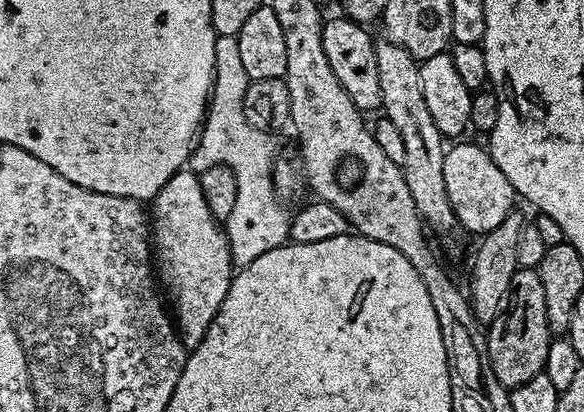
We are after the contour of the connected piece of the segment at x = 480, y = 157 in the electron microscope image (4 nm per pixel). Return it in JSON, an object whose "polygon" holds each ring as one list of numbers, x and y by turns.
{"polygon":[[456,141,445,150,444,160,442,161,442,181,446,181,446,197,450,197,450,209,454,209,454,217,461,228,465,227,468,231,473,231,476,237,482,237,490,233,490,229,496,228,498,224,507,217,517,206,518,196,516,190,506,181,506,173,494,165,492,155,483,146,476,143,464,143]]}

